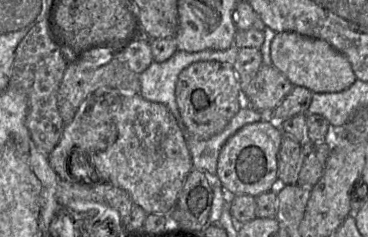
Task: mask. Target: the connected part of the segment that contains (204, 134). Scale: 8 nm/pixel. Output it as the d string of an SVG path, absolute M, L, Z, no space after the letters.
M199 61L183 69L178 76L175 98L185 127L203 140L219 134L241 108L241 82L227 63Z

